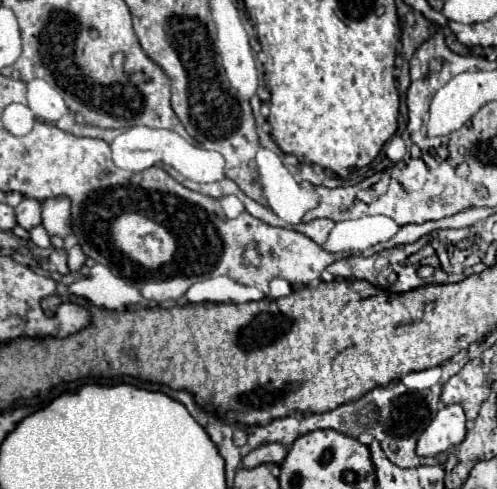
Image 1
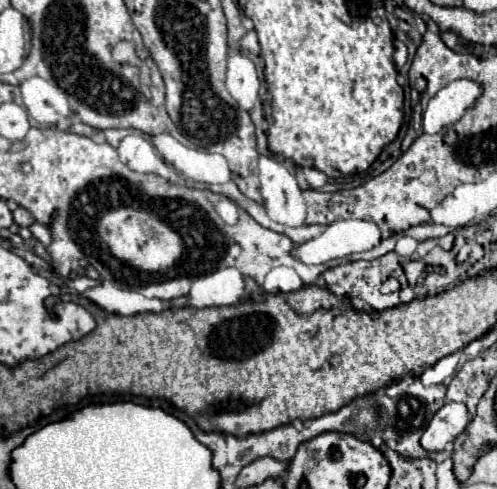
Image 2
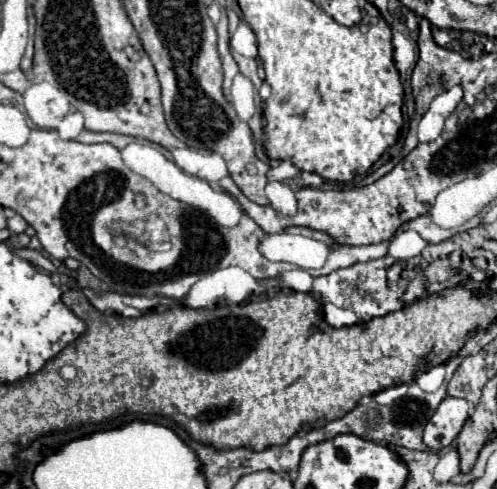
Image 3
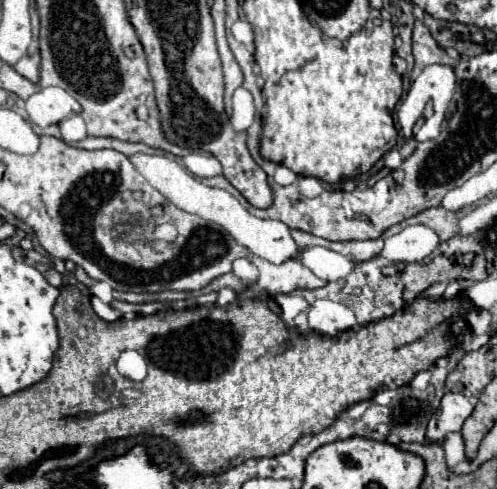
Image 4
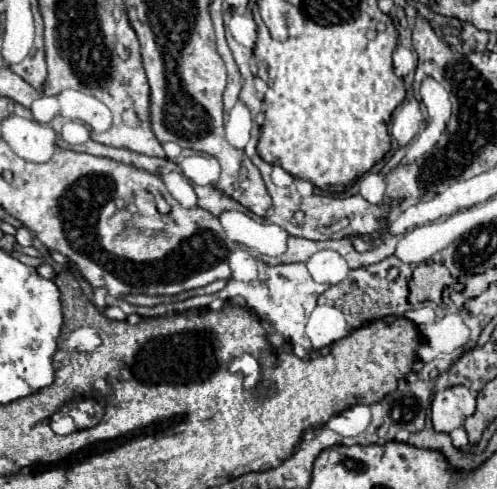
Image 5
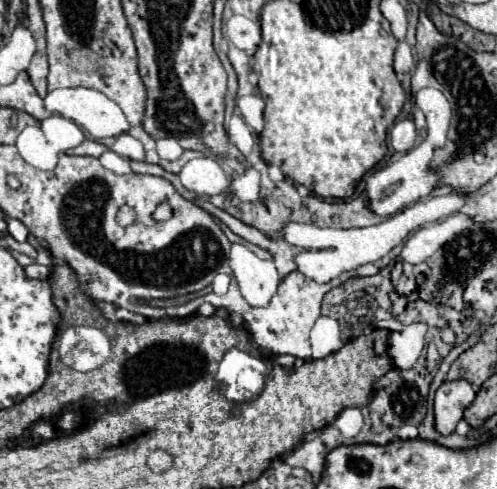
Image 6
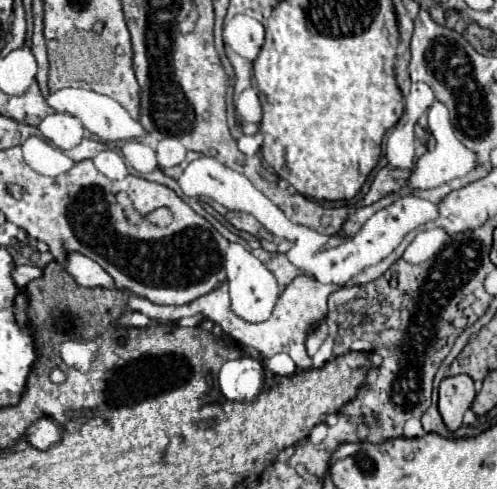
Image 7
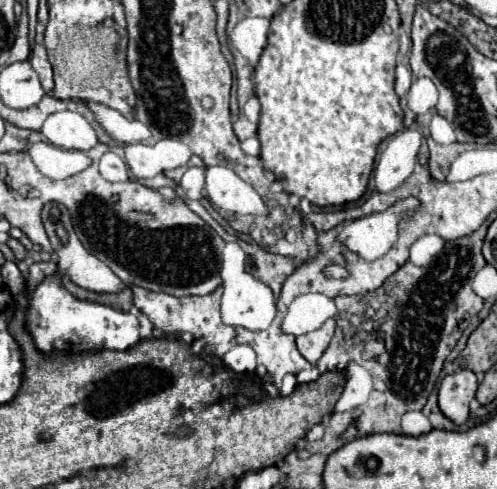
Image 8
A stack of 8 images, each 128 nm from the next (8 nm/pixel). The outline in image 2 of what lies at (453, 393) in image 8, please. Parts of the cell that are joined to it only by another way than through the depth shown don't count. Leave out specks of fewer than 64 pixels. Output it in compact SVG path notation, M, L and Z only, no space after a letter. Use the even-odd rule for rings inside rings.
M446 402L432 418L420 438L420 446L426 452L440 452L448 442L466 430L468 410L460 402Z

